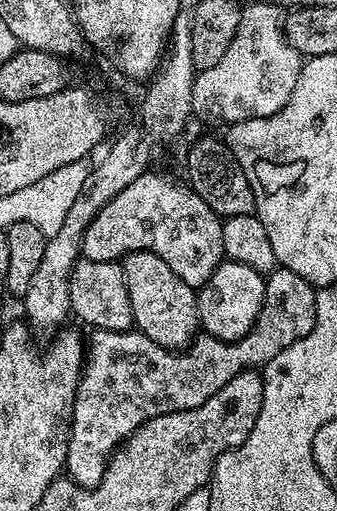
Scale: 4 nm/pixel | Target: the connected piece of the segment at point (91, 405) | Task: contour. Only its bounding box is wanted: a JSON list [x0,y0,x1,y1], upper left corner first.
[67,267,317,489]

